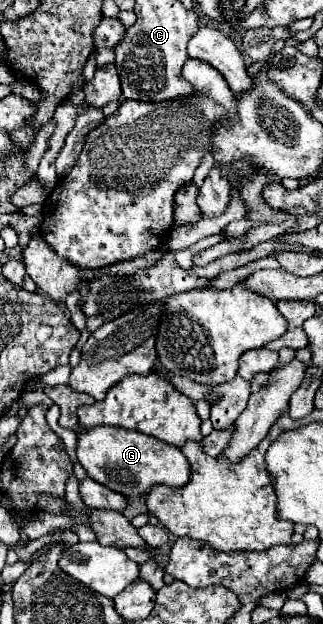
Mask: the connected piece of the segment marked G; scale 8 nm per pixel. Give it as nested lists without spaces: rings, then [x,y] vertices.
[[[92,428],[90,432],[80,432],[78,434],[78,460],[84,466],[84,470],[88,472],[90,478],[94,478],[96,482],[108,486],[110,490],[136,500],[144,494],[150,492],[152,486],[156,484],[164,484],[168,488],[182,488],[186,486],[186,482],[190,480],[190,464],[186,460],[186,456],[182,454],[180,448],[174,448],[170,444],[162,444],[160,440],[154,440],[142,432],[130,432],[130,430],[122,430],[122,428]]]

